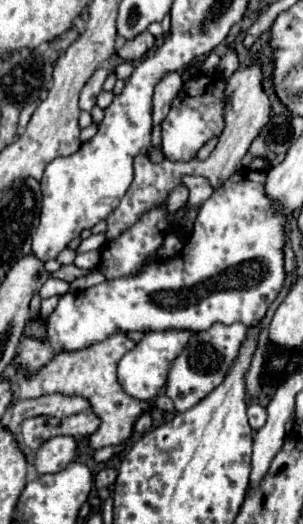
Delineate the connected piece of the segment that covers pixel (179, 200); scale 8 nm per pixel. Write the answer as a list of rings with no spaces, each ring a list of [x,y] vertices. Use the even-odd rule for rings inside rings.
[[[178,186],[172,194],[170,194],[170,198],[168,198],[168,208],[166,208],[166,212],[172,216],[172,214],[176,214],[184,204],[186,204],[186,200],[188,200],[188,188],[186,186]]]

